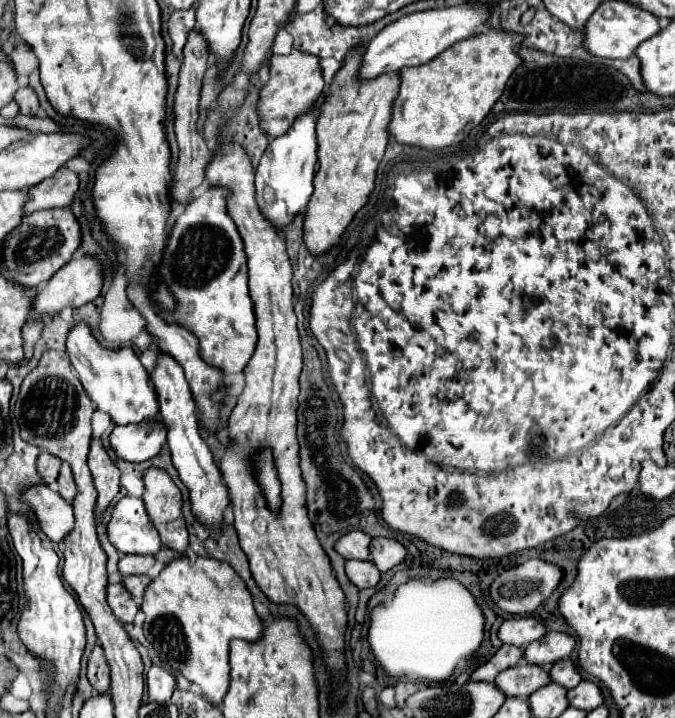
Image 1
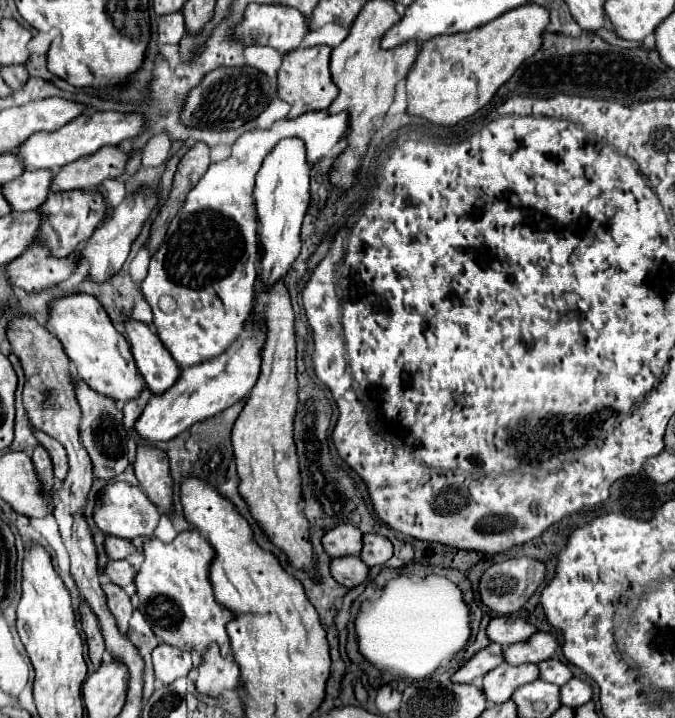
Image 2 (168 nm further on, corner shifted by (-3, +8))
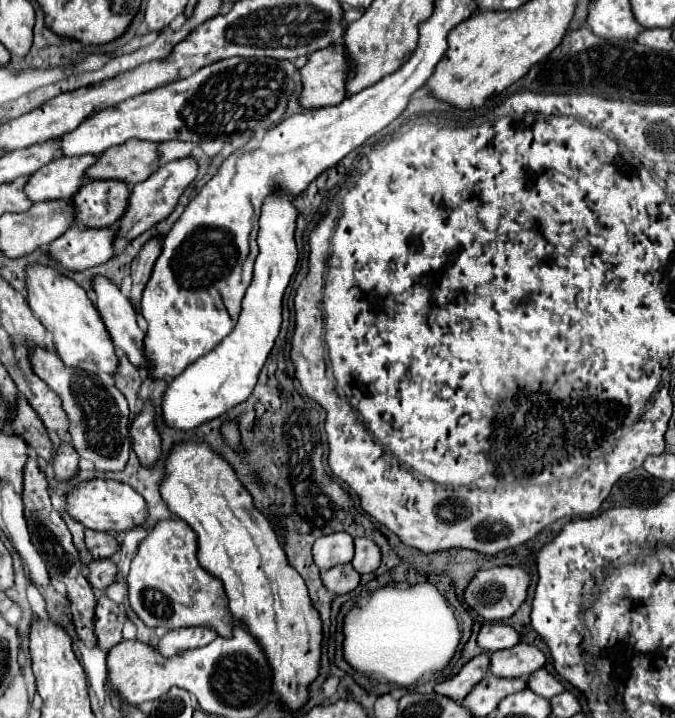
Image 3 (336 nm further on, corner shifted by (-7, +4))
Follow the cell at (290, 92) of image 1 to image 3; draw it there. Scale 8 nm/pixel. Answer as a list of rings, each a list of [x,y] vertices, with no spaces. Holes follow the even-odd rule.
[[[329,45],[311,53],[299,73],[303,89],[297,99],[303,109],[331,107],[345,99],[349,63],[343,45]]]

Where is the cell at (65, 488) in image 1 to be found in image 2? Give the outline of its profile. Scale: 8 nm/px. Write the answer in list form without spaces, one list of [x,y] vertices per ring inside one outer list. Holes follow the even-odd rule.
[[[33,429],[33,435],[37,437],[39,445],[43,445],[43,447],[47,449],[47,453],[51,455],[55,479],[59,479],[59,481],[61,481],[61,479],[67,475],[67,453],[65,453],[63,445],[59,445],[59,441],[55,441],[53,437],[43,435],[43,431],[37,431],[37,429]]]

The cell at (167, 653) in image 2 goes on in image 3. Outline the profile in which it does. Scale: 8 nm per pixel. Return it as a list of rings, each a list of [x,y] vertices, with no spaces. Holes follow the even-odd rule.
[[[173,629],[167,631],[161,639],[159,639],[159,653],[163,657],[175,657],[181,651],[189,651],[189,649],[199,649],[205,647],[207,643],[211,643],[217,637],[217,633],[213,629]]]

